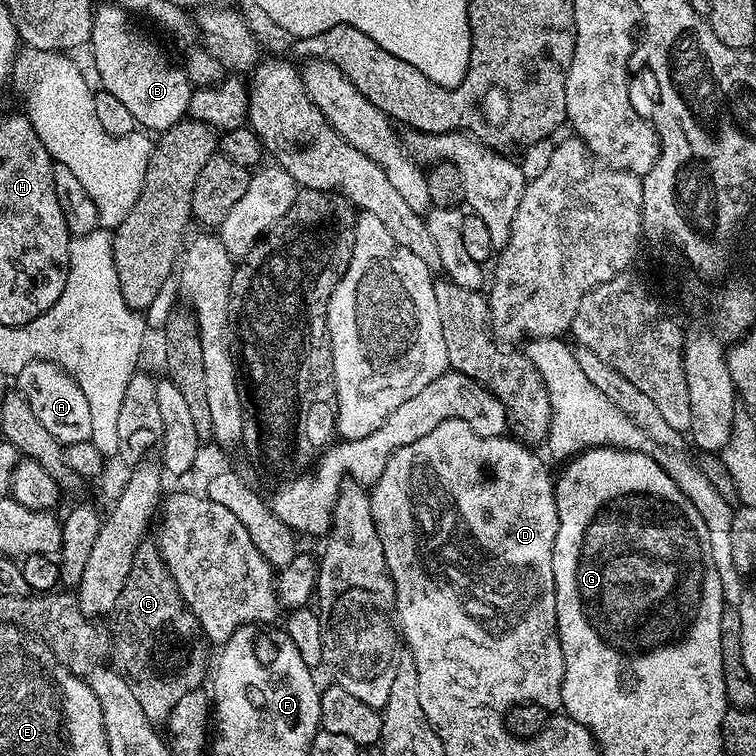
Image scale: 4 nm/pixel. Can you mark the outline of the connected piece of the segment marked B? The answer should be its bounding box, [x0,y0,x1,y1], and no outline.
[90,2,194,134]

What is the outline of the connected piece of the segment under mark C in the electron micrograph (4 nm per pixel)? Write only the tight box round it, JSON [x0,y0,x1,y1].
[111,538,210,725]

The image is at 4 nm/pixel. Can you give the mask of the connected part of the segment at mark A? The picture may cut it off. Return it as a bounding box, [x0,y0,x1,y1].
[14,360,90,446]

